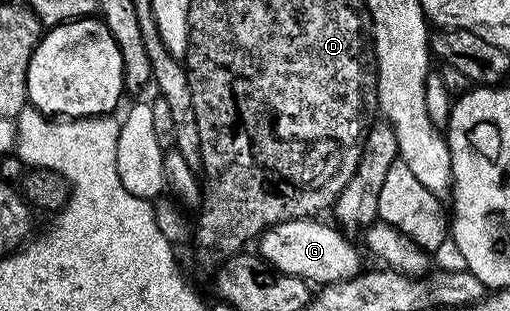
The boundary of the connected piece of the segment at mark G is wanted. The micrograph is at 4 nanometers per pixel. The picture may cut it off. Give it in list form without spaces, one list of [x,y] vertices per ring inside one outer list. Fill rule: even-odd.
[[[313,216],[304,220],[292,218],[270,226],[260,235],[260,253],[267,256],[269,265],[279,272],[304,278],[310,284],[326,284],[355,277],[362,269],[356,248],[340,234],[342,231],[336,225],[328,226],[327,223],[316,222],[315,219]]]

